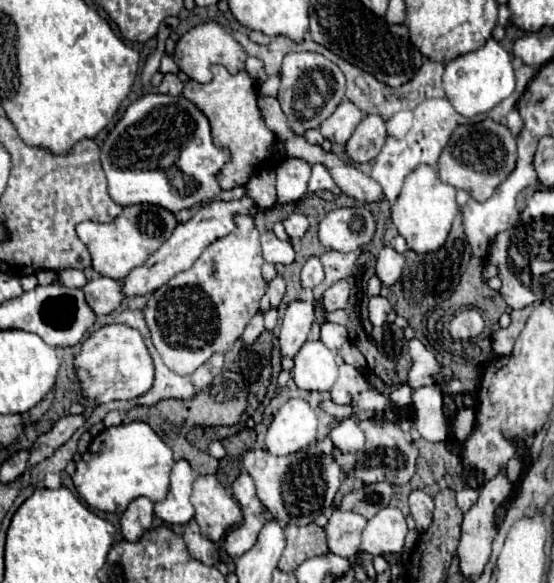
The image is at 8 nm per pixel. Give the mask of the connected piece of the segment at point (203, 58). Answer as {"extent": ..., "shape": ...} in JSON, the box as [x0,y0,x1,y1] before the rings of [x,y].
{"extent":[174,22,246,84],"shape":[[[204,22],[204,24],[198,24],[194,26],[192,30],[188,30],[176,44],[176,50],[174,50],[174,56],[176,64],[196,82],[200,84],[206,84],[210,82],[210,66],[214,64],[222,64],[230,74],[238,74],[246,68],[246,50],[240,46],[240,42],[224,28],[220,26],[218,22]]]}

